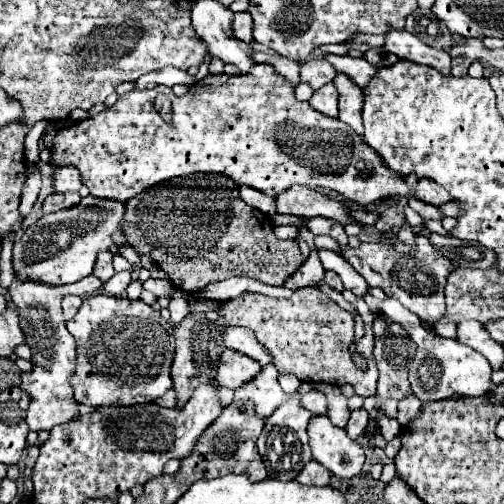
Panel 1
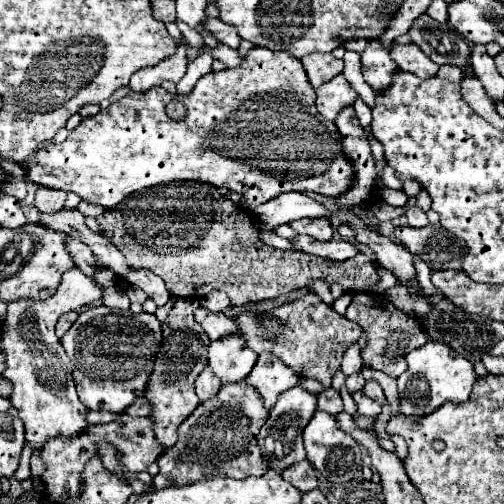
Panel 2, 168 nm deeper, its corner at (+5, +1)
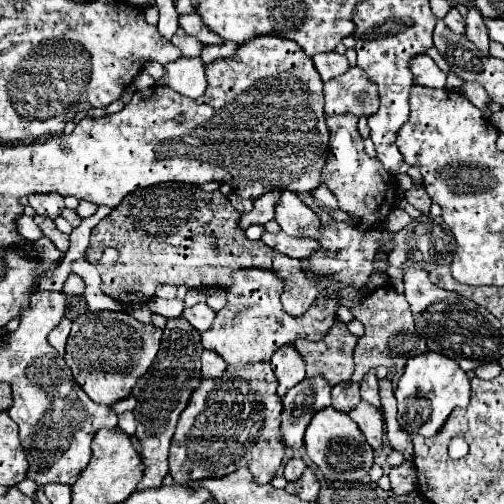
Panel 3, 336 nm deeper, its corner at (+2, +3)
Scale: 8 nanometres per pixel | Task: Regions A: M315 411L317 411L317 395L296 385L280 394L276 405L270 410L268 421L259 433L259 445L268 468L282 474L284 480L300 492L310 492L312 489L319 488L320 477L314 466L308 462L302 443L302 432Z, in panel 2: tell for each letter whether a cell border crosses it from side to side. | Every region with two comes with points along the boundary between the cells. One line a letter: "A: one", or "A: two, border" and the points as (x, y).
A: two, border (306, 460), (298, 460), (287, 466), (280, 473)

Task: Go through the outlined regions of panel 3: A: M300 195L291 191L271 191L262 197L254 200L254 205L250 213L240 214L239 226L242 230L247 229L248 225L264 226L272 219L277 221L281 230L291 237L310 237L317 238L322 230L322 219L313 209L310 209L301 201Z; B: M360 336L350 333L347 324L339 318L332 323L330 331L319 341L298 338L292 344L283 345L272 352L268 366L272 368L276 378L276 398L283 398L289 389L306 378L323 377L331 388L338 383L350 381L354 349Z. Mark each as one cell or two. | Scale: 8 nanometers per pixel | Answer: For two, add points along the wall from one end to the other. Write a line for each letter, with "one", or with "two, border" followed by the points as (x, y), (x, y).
A: two, border (282, 192), (278, 205), (275, 208), (274, 219)
B: two, border (292, 344), (292, 347), (304, 362), (306, 377)

